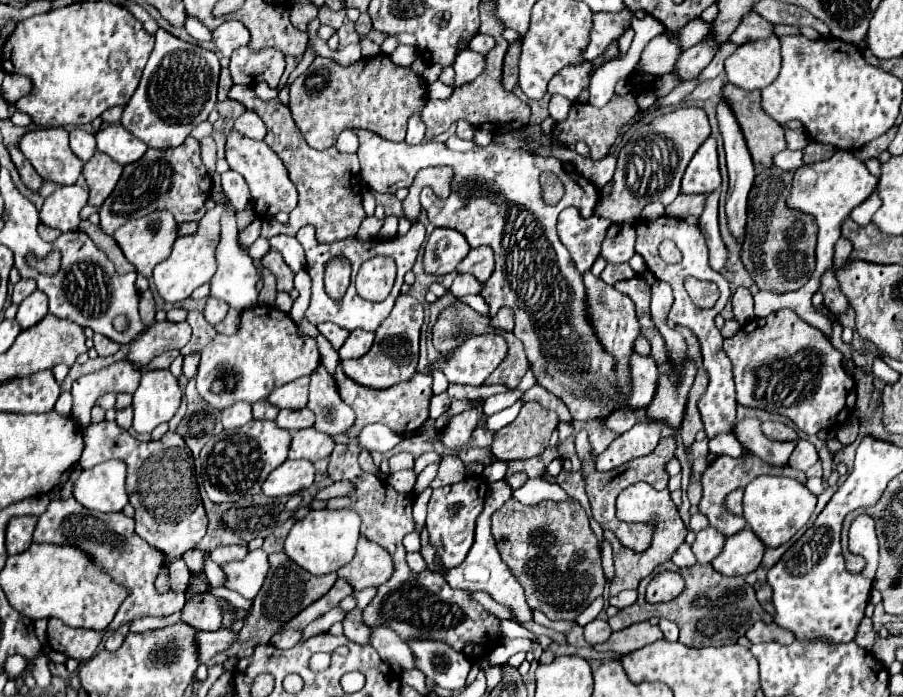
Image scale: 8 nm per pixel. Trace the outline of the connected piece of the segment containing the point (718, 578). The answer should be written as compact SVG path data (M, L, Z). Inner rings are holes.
M665 562L653 570L653 574L659 574L663 570L673 570L679 572L685 580L685 590L671 600L669 604L649 604L645 600L645 588L647 582L651 582L651 576L641 580L639 588L639 598L635 604L629 608L619 610L617 616L609 618L611 630L623 630L634 623L649 620L651 616L655 618L667 618L679 626L679 642L691 648L705 648L705 646L725 646L725 644L735 644L737 638L745 634L745 630L757 622L771 622L771 614L767 614L761 604L755 598L755 590L745 582L745 578L735 576L727 578L719 574L713 566L703 566L695 564L691 568L677 568L673 562Z

